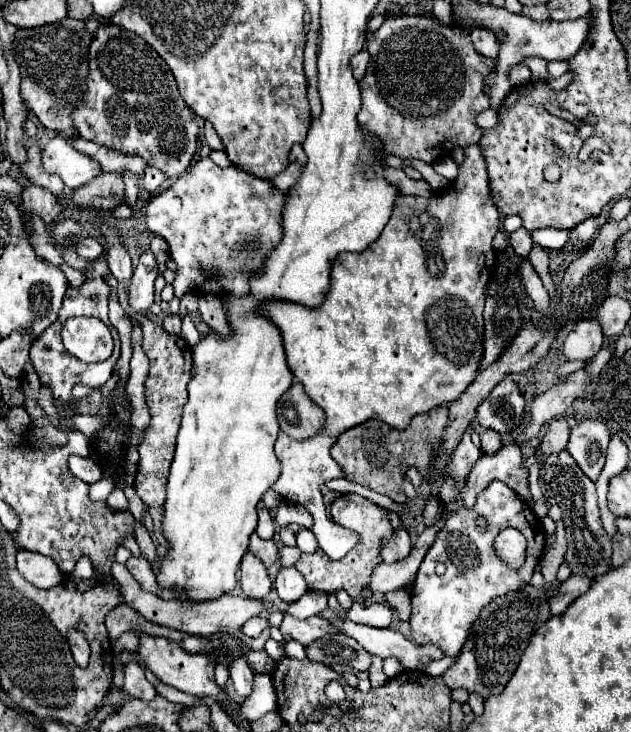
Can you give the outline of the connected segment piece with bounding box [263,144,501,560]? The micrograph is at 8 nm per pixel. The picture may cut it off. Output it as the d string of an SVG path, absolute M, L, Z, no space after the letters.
M473 144L465 148L465 160L459 166L457 180L441 192L441 196L421 198L401 194L395 202L393 216L377 242L373 242L365 252L343 252L335 258L331 288L321 308L307 308L281 300L267 302L263 308L283 334L287 362L295 378L303 384L307 396L327 412L325 428L317 434L317 438L298 441L283 432L279 434L275 454L283 472L273 484L273 490L311 512L315 520L311 530L319 548L333 560L341 560L349 550L353 550L359 538L351 530L331 522L325 512L321 486L327 480L343 478L343 470L331 458L331 446L335 444L337 434L369 418L383 420L397 430L405 430L413 416L427 414L437 406L449 406L475 380L477 366L481 364L485 286L495 276L497 254L493 250L493 236L499 226L499 212L489 194L485 158L479 146Z

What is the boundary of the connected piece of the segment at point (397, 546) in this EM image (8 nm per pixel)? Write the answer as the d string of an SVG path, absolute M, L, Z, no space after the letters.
M401 526L399 530L395 530L395 534L391 536L391 540L381 548L381 558L383 562L399 562L405 556L409 556L411 552L411 538L405 526Z

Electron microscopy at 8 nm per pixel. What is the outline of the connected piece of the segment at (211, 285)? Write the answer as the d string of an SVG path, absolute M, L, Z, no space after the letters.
M201 158L171 188L155 196L147 206L145 220L153 234L165 238L169 256L177 262L175 296L183 298L187 290L247 296L249 276L281 242L283 204L285 194L271 188L269 182L261 182L237 166L219 168L209 158Z

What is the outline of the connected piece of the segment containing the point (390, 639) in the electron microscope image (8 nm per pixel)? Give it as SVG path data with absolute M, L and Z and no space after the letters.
M331 620L333 626L343 630L347 636L355 638L365 650L379 658L399 658L405 670L417 670L421 658L423 660L439 660L445 656L443 650L439 650L433 644L419 646L411 640L407 640L401 632L393 628L375 628L375 626L361 626L351 620Z

